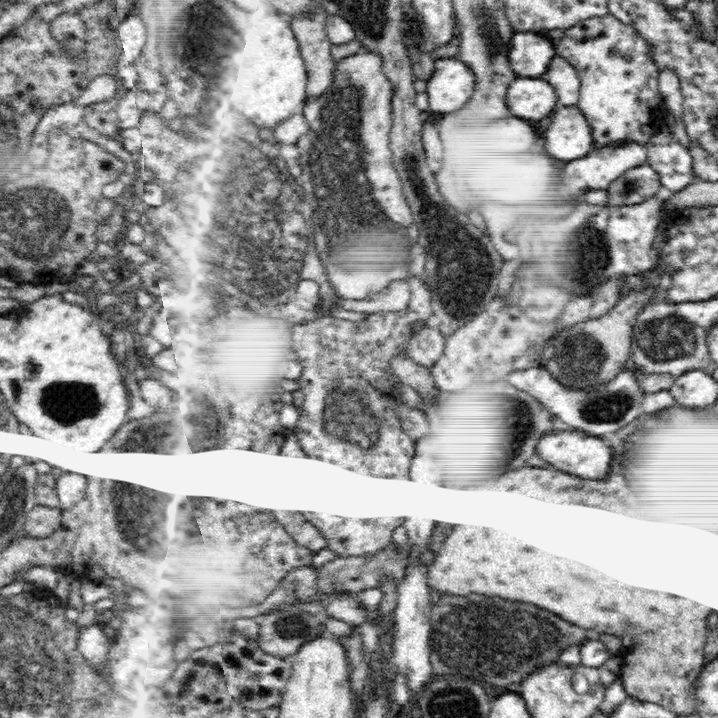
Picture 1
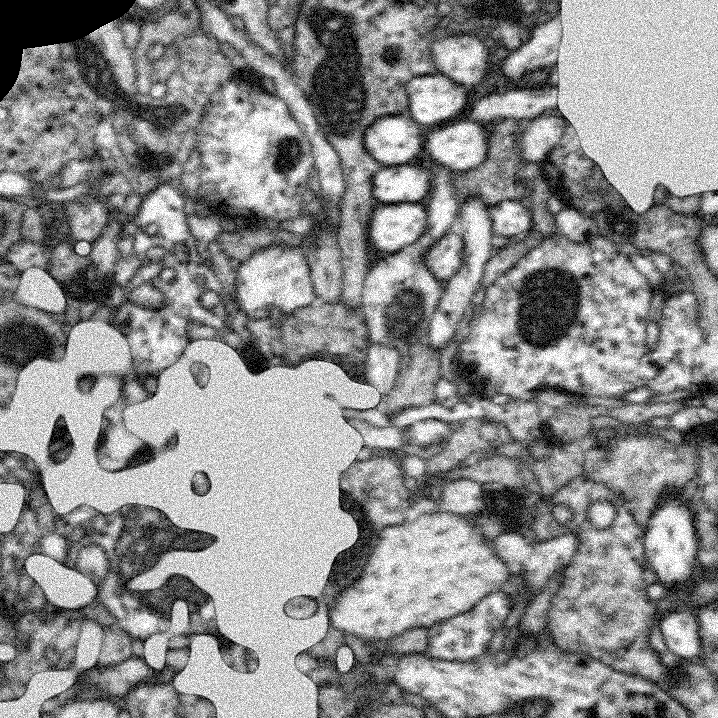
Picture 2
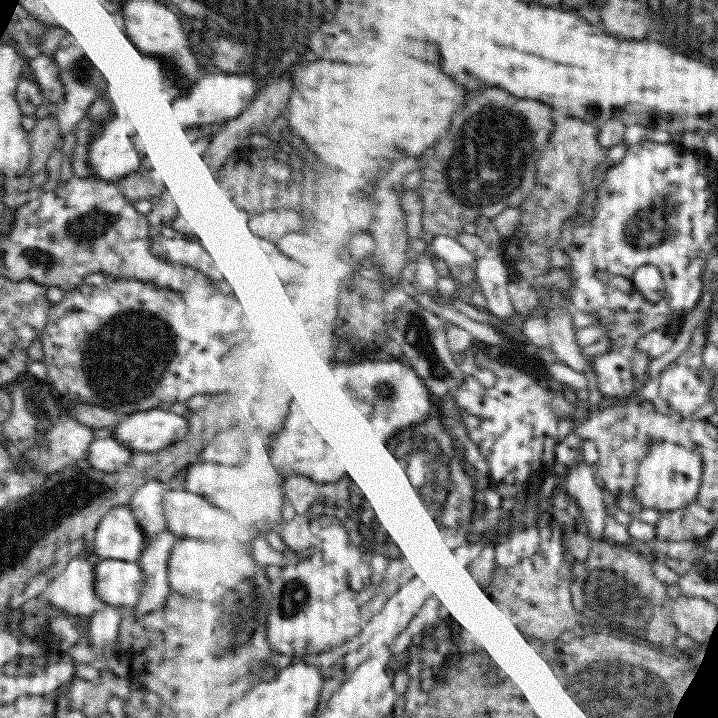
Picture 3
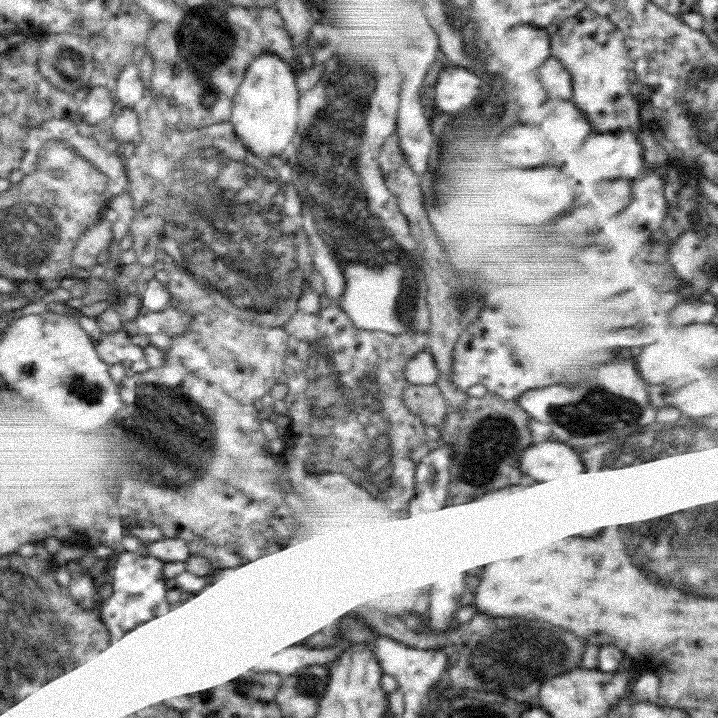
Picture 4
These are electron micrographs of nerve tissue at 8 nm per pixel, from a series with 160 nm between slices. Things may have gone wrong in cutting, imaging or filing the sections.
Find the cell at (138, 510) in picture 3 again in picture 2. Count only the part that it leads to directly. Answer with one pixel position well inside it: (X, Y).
(476, 230)

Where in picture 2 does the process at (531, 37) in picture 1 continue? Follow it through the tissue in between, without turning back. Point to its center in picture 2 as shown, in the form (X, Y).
(433, 98)

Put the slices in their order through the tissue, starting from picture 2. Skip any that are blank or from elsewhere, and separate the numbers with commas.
2, 3, 1, 4

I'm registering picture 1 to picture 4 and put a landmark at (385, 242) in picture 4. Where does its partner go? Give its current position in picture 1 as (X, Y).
(393, 233)

